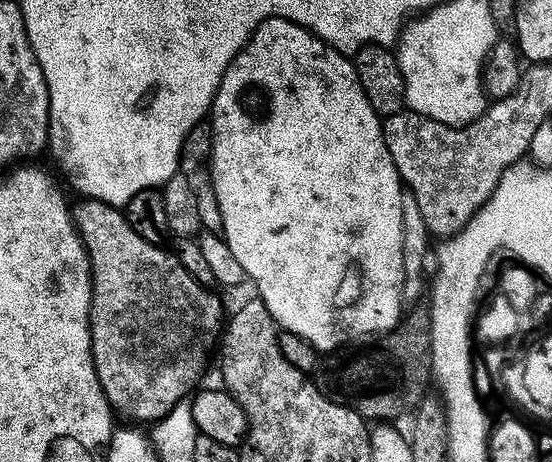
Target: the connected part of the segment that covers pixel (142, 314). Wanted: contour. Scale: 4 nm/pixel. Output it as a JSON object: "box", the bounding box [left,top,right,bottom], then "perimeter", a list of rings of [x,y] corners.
{"box":[72,198,224,422],"perimeter":[[[82,198],[79,201],[78,205],[76,203],[73,205],[72,215],[74,224],[78,228],[78,233],[84,242],[86,253],[90,259],[90,281],[92,282],[92,298],[90,299],[90,352],[94,356],[94,369],[98,375],[102,393],[105,394],[106,401],[110,403],[111,409],[119,417],[122,415],[126,419],[123,421],[138,422],[134,420],[150,420],[149,422],[157,422],[164,418],[178,402],[184,399],[187,393],[195,387],[193,384],[201,378],[202,367],[206,364],[206,348],[202,343],[205,342],[206,336],[212,335],[214,331],[217,333],[220,325],[223,323],[224,312],[222,316],[222,300],[216,293],[210,292],[214,290],[211,290],[207,285],[196,282],[196,278],[192,278],[192,274],[188,274],[188,270],[184,270],[184,266],[180,266],[178,257],[173,251],[165,252],[167,249],[163,245],[153,244],[144,238],[140,238],[140,234],[136,234],[136,230],[126,221],[125,211],[119,210],[113,204],[105,204],[103,200]]]}

